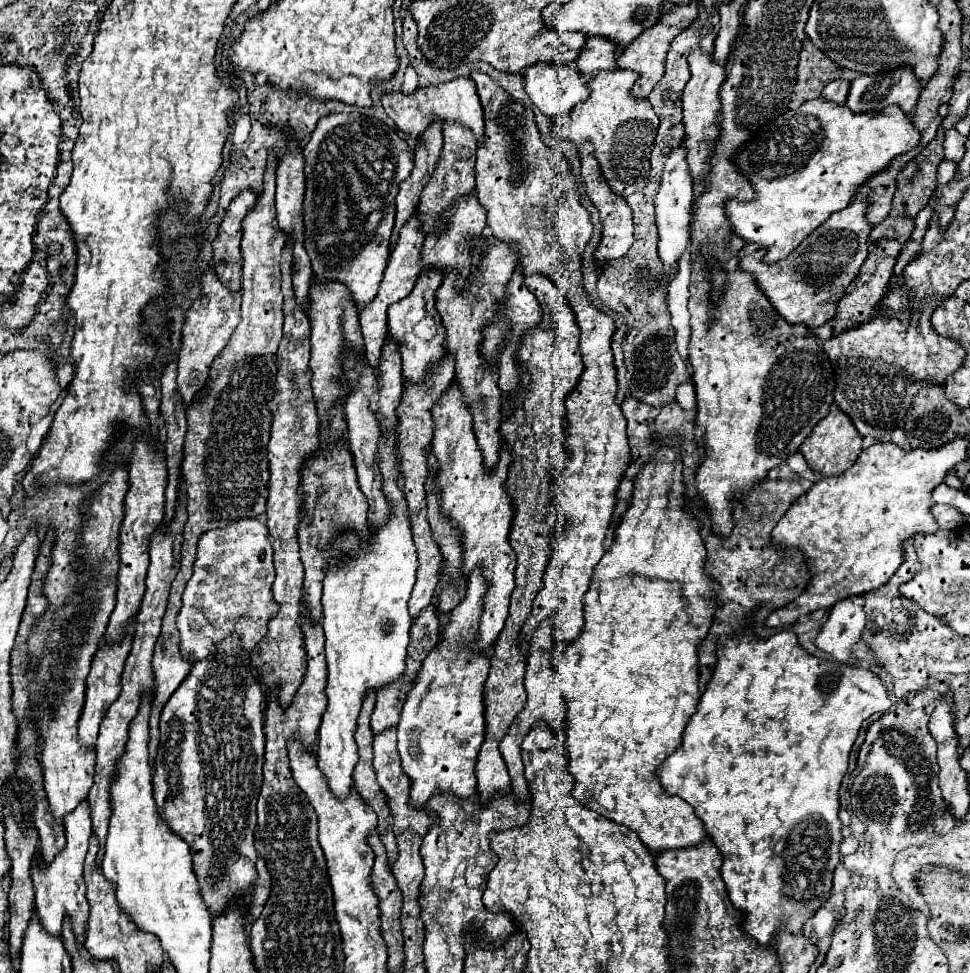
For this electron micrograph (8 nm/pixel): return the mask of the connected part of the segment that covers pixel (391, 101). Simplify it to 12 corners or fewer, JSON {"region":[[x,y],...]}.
{"region":[[470,77],[382,95],[396,127],[418,139],[460,121],[478,141],[484,115]]}

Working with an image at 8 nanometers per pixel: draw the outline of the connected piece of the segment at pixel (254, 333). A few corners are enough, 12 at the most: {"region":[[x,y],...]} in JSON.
{"region":[[276,163],[242,221],[240,323],[188,407],[182,567],[152,669],[190,673],[176,617],[200,535],[266,511],[282,341]]}

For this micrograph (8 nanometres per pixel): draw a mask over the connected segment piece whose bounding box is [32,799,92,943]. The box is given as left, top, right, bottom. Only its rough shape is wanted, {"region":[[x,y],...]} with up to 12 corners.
{"region":[[90,803],[64,817],[66,845],[32,865],[36,913],[58,935],[70,915],[84,943]]}

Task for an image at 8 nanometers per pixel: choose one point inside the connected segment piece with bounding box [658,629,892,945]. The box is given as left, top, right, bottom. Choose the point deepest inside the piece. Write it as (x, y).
(762, 760)

